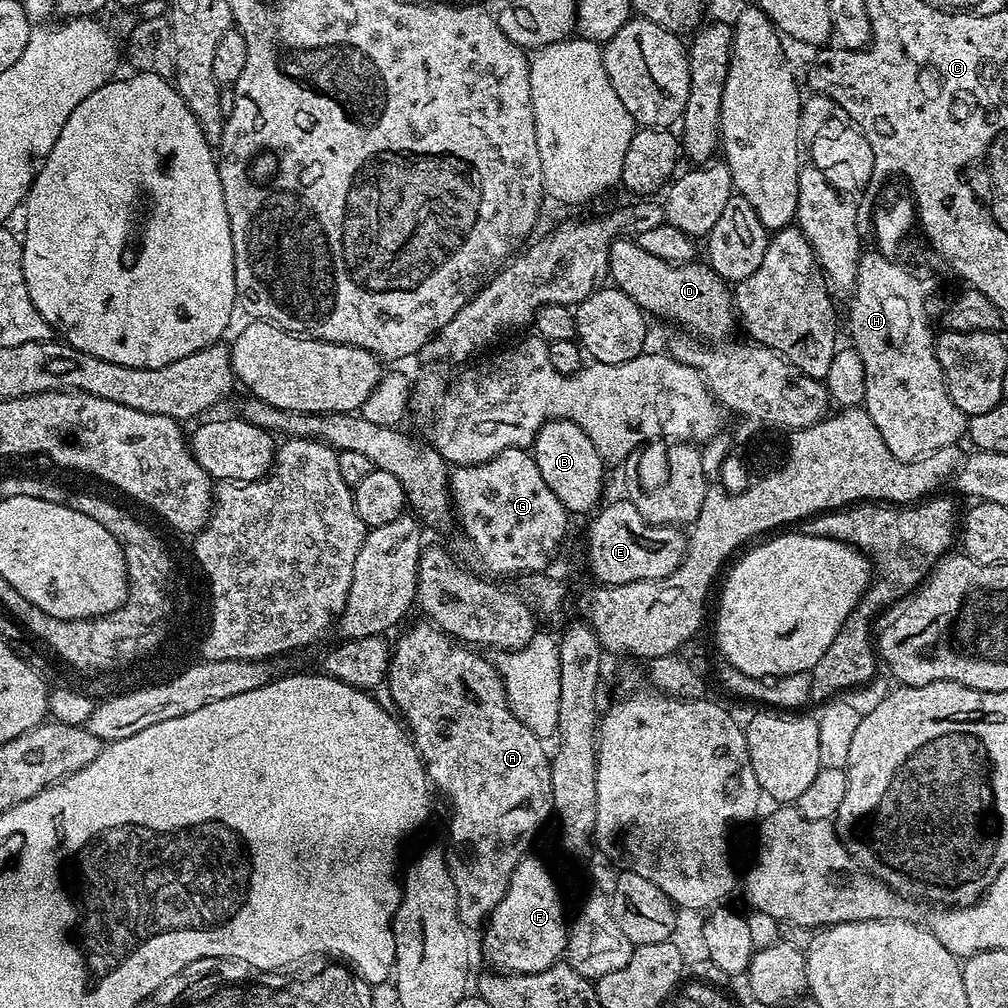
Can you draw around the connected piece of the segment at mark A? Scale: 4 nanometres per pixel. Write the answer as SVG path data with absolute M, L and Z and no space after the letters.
M431 622L416 624L413 628L408 628L400 637L397 638L396 644L391 649L391 660L388 666L388 675L386 679L386 689L392 695L392 700L396 703L395 711L402 717L407 731L412 737L412 742L420 752L428 770L429 781L437 789L441 788L446 795L452 799L452 845L446 848L446 859L448 862L448 873L454 882L456 891L456 909L462 918L465 928L469 930L479 929L487 921L488 917L502 902L506 890L510 886L510 878L518 866L518 862L529 855L532 843L536 840L536 835L540 832L540 827L553 815L552 811L552 791L550 790L550 770L552 762L550 759L549 749L544 749L545 741L532 733L529 728L522 723L510 710L506 690L502 678L498 674L495 663L491 659L487 660L484 656L479 656L475 647L469 646L459 640L454 640L447 636L441 628L436 627Z

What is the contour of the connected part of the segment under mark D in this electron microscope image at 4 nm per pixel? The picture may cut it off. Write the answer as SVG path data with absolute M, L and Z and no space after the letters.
M617 238L609 248L608 276L611 283L634 298L645 313L652 315L653 312L664 320L673 320L701 341L727 341L732 327L737 327L733 289L707 263L671 264L642 250L635 239Z

